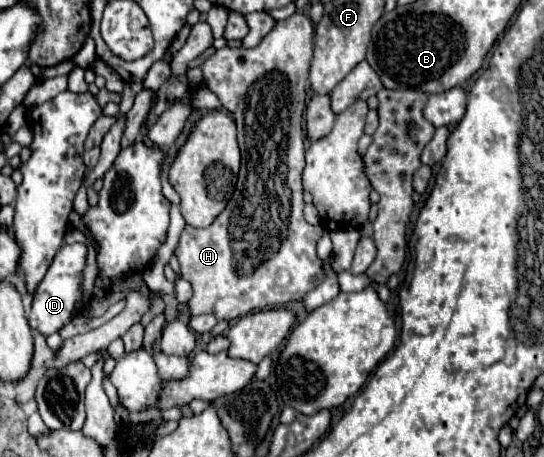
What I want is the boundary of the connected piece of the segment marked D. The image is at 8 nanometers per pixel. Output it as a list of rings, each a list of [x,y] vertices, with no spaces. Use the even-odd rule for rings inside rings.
[[[73,243],[73,245],[63,245],[51,267],[47,269],[45,277],[41,279],[41,283],[37,285],[35,293],[33,293],[33,301],[31,301],[31,313],[29,313],[29,325],[31,329],[43,333],[43,335],[51,335],[61,331],[67,323],[71,323],[71,319],[77,313],[77,303],[83,299],[83,269],[87,263],[87,245],[85,243]]]

